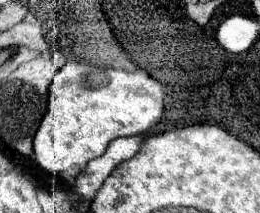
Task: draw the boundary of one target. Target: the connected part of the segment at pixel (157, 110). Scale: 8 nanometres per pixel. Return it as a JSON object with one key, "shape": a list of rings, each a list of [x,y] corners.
{"shape":[[[69,61],[57,71],[49,86],[49,109],[46,110],[45,119],[33,139],[35,161],[49,174],[75,178],[91,159],[103,155],[103,151],[113,139],[139,135],[157,125],[163,115],[163,99],[163,85],[155,81],[145,69],[129,73],[123,69],[99,69],[93,65]]]}

